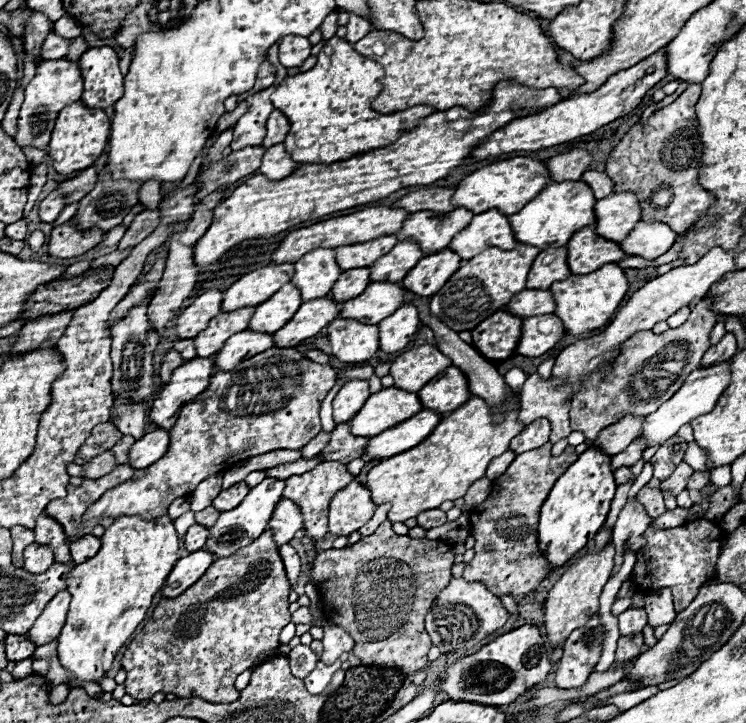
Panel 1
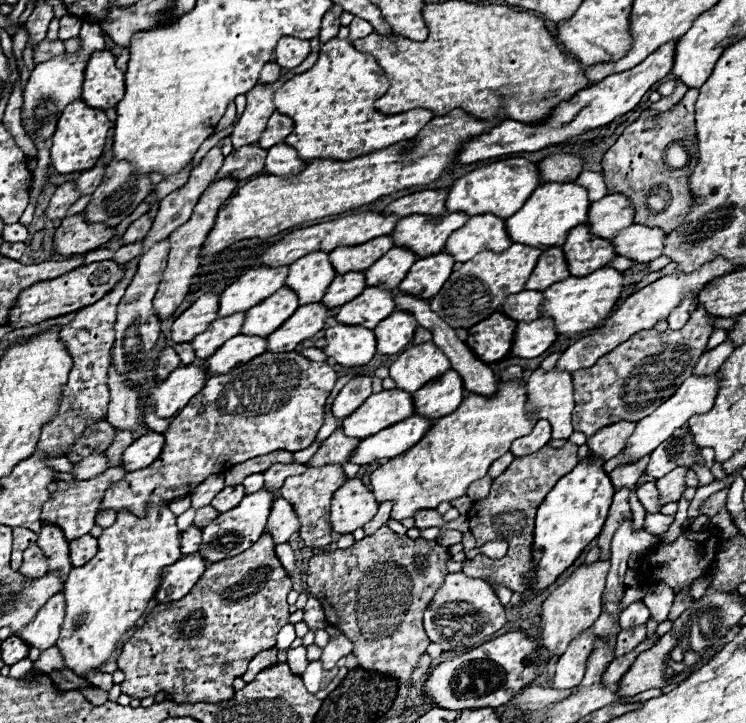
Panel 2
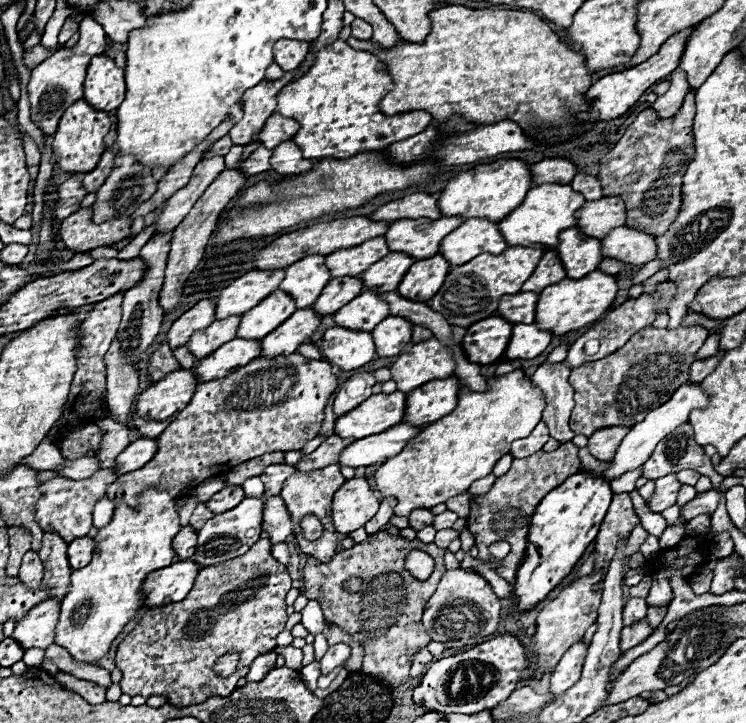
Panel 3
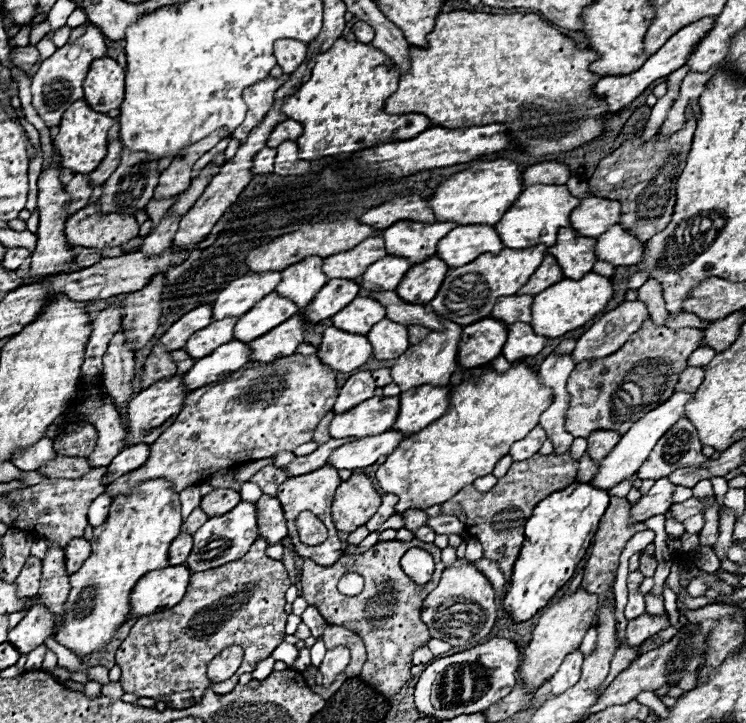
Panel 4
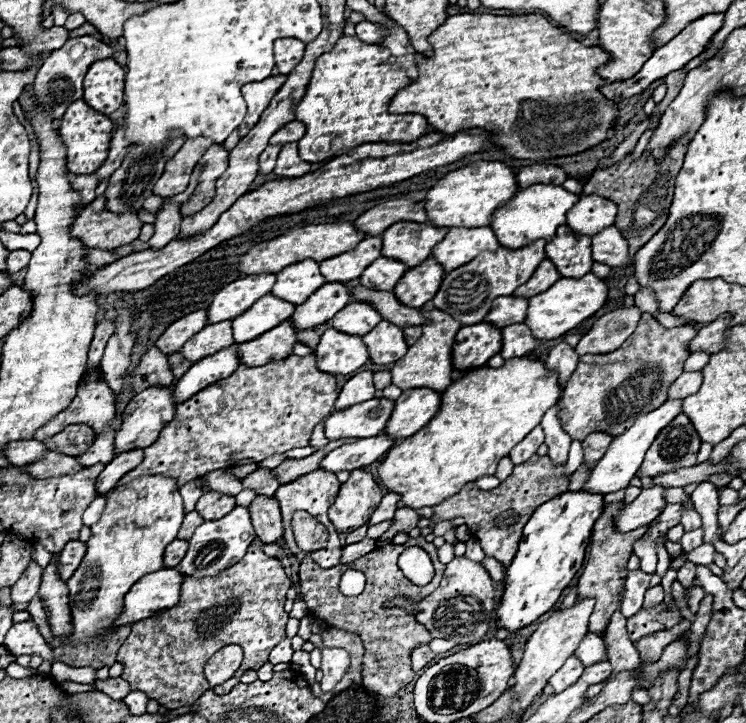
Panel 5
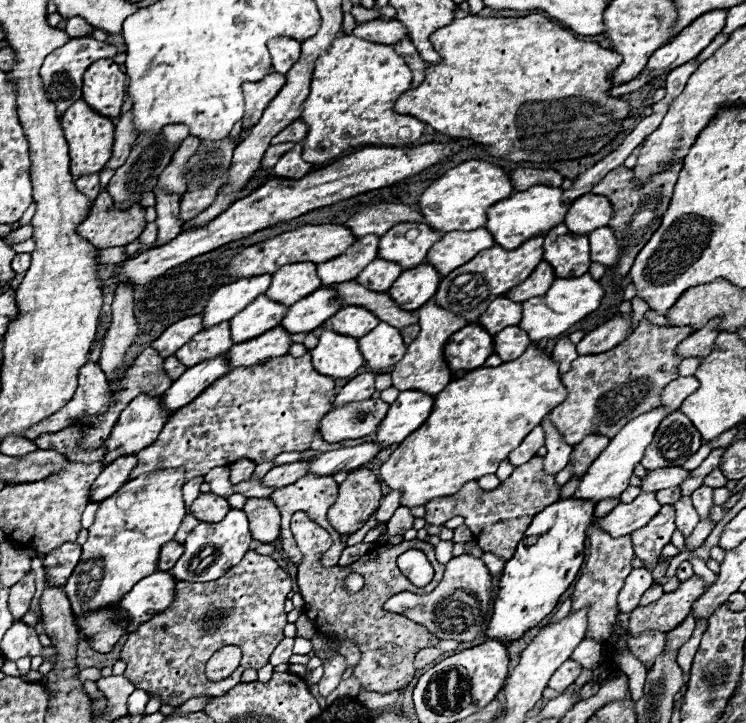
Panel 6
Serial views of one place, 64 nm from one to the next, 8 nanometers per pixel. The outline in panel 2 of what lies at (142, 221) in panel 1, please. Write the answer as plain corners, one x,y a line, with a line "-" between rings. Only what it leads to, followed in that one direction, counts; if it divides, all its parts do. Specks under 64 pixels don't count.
144,214
144,216
140,216
138,220
134,220
134,222
128,226
126,234
124,234
124,244
140,242
140,240
148,234
148,230
152,228
152,222
154,222
154,218
150,218
150,214

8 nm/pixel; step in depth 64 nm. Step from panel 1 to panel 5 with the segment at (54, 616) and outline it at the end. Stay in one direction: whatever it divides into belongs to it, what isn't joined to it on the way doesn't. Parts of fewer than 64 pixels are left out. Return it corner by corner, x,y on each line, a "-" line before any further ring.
32,618
26,622
14,624
6,634
4,646
8,646
8,650
12,650
12,654
16,654
16,656
39,654
44,661
50,663
55,661
52,649
46,644
44,636
40,634
40,630

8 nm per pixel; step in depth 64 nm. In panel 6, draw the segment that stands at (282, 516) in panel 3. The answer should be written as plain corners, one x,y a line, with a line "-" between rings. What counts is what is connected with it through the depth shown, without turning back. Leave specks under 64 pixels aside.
248,498
244,510
248,510
248,520
250,520
250,526
252,526
254,540
264,542
264,544
278,540
278,536
280,536
280,512
270,498

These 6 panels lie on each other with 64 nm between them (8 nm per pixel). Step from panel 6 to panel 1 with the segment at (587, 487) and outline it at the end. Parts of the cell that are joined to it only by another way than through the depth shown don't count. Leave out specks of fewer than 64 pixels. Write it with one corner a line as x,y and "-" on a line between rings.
724,360
720,364
712,364
712,366
706,366
706,368
692,370
688,374
688,378
684,380
684,384
680,386
680,390
668,402
664,402
656,412
646,416
646,424
644,424
644,430
640,434
640,438
646,440
646,448
666,442
668,438
672,438
678,432
678,428
682,424
692,422
696,416
708,414
716,406
720,394
724,392
724,388
728,384
730,384
730,360

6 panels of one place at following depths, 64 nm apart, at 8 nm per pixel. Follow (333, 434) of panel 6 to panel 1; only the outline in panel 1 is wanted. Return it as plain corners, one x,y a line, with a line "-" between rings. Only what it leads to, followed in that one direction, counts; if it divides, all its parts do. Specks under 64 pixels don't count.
382,388
372,394
360,414
348,422
352,426
352,434
364,434
368,438
382,434
390,426
396,426
422,410
422,402
418,394
408,394
396,388

